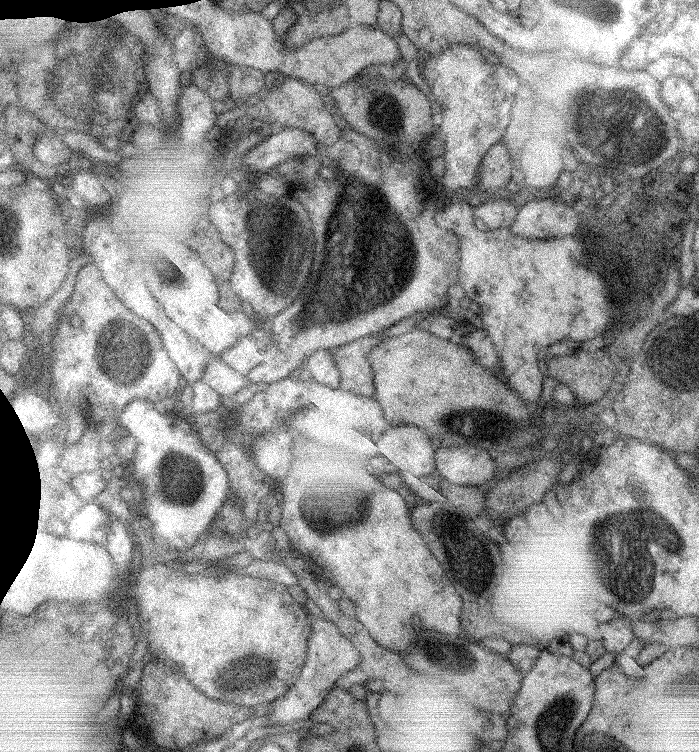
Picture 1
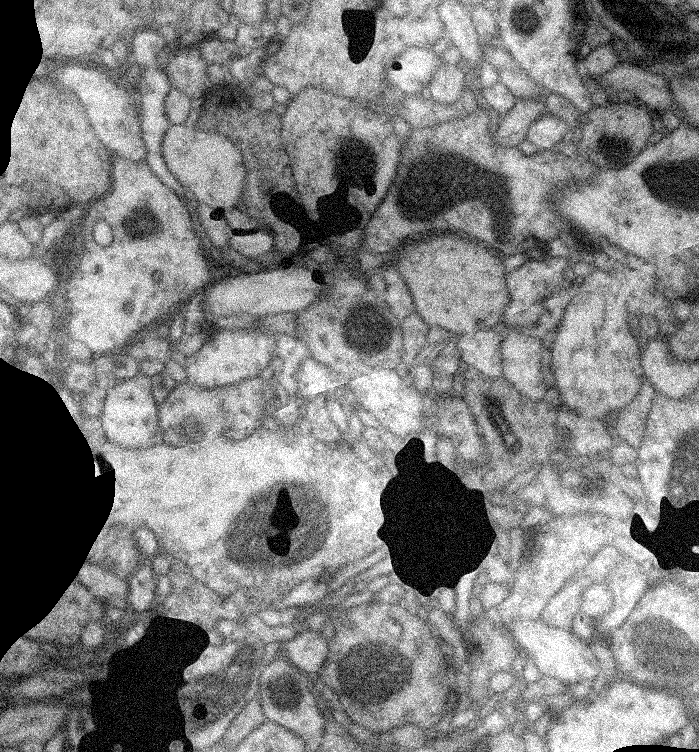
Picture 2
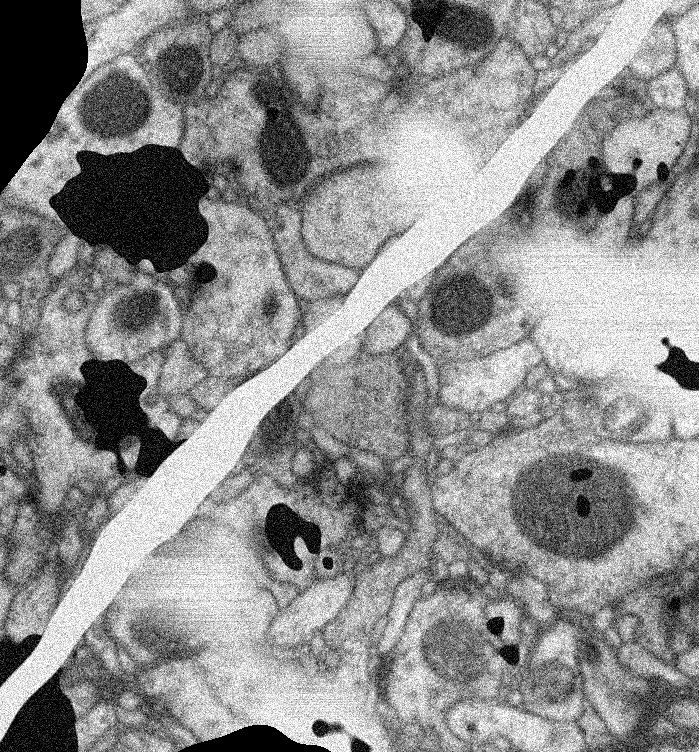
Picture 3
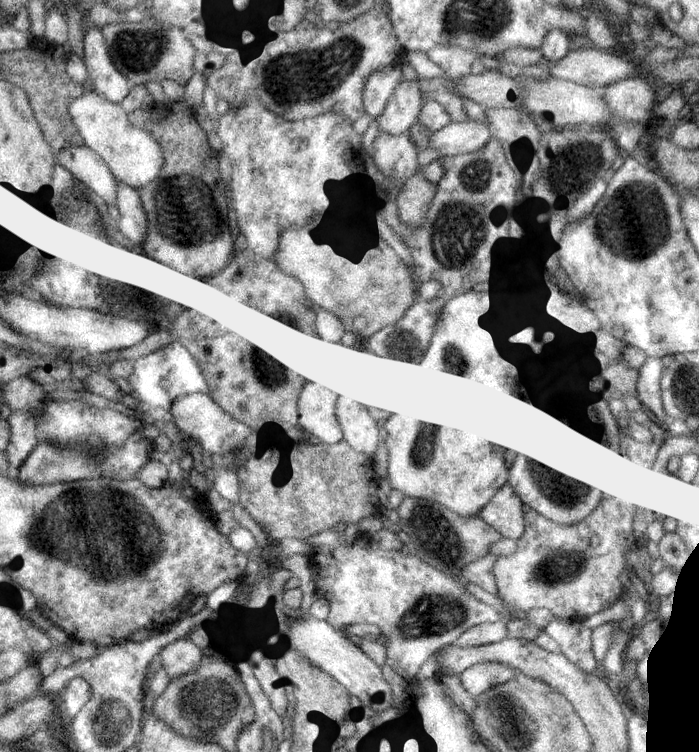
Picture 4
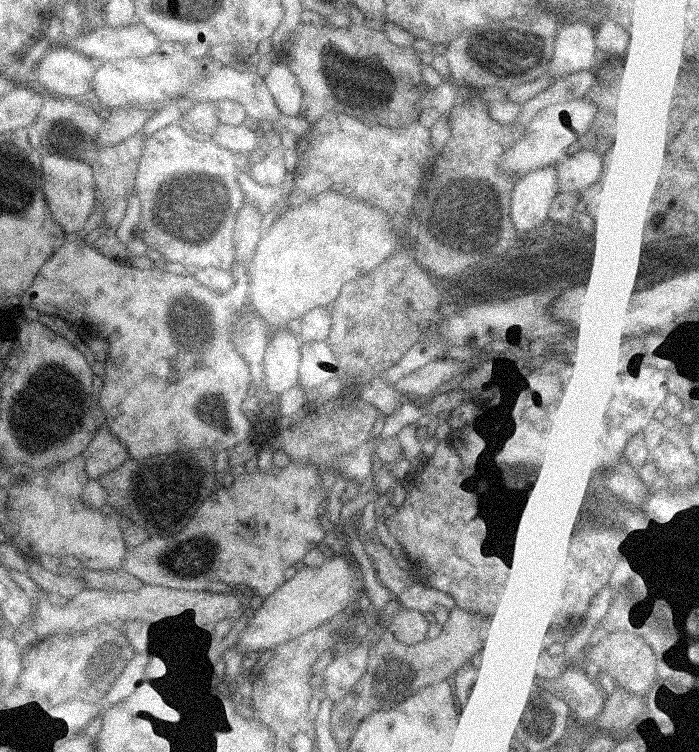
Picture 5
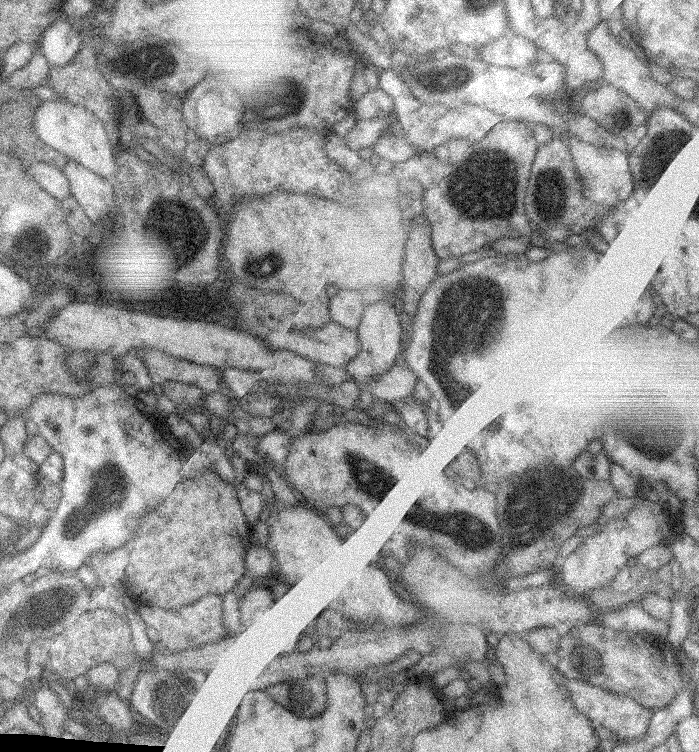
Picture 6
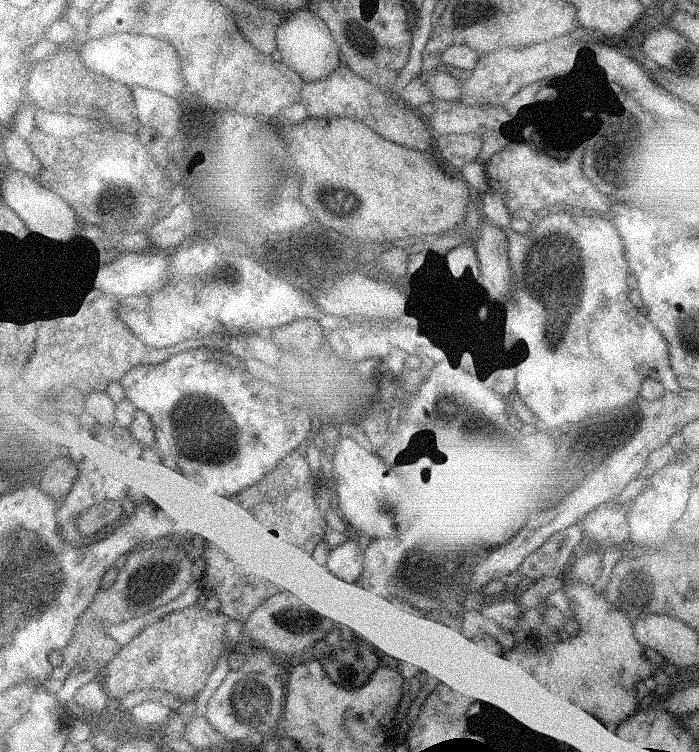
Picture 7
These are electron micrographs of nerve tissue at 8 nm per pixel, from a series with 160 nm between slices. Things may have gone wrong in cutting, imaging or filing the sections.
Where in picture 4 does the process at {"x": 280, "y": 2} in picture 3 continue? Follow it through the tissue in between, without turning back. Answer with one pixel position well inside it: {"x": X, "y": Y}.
{"x": 515, "y": 125}

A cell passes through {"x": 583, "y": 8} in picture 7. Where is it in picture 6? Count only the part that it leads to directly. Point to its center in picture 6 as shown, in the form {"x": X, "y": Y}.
{"x": 583, "y": 67}

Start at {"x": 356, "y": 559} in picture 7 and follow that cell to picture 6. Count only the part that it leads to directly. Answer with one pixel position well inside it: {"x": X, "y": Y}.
{"x": 258, "y": 607}

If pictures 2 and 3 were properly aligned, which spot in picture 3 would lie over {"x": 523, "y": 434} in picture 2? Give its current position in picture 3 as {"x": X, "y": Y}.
{"x": 330, "y": 409}

